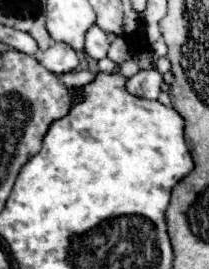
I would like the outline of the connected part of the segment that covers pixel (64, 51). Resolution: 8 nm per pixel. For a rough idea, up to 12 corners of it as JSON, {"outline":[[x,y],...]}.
{"outline":[[55,42],[43,52],[41,64],[63,74],[77,68],[77,52]]}

